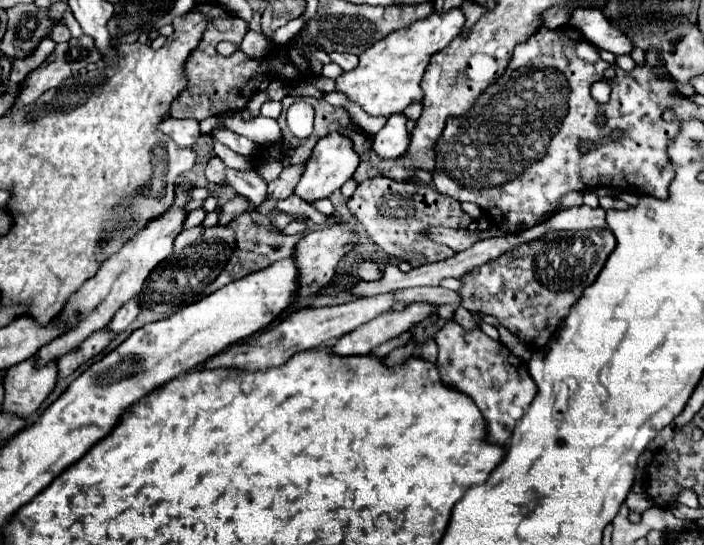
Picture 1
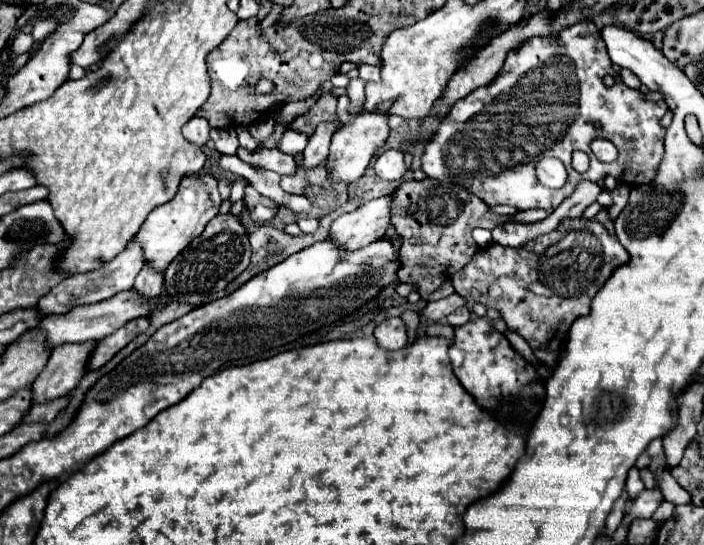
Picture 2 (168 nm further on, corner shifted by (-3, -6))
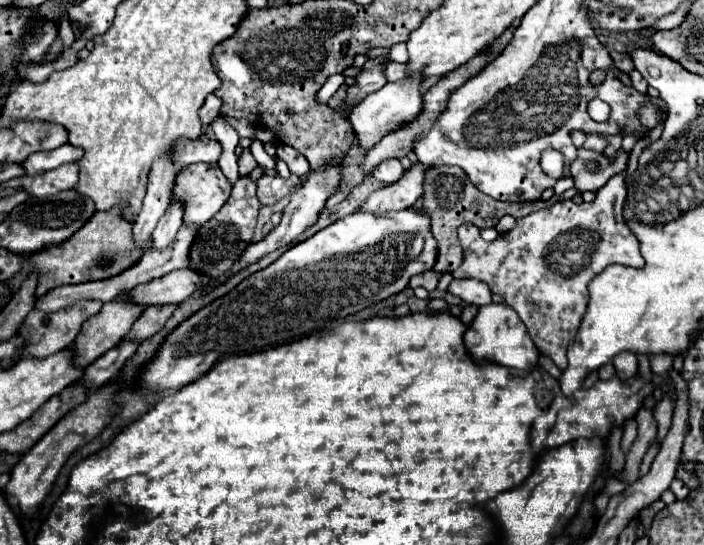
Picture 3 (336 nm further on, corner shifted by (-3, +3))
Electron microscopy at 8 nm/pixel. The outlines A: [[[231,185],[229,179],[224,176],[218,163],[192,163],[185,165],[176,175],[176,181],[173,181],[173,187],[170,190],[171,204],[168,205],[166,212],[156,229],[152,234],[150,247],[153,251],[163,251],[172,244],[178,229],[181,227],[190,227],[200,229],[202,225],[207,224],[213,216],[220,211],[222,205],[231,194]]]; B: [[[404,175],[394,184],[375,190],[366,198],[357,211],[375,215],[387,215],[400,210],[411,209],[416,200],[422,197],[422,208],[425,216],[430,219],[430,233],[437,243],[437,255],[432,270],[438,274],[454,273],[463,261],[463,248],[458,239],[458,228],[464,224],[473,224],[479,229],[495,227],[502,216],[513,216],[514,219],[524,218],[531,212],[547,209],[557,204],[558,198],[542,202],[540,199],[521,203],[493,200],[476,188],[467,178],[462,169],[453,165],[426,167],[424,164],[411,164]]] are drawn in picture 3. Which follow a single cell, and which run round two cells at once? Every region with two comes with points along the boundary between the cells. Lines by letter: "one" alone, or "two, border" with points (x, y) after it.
A: two, border (172, 202), (175, 202), (181, 209), (180, 223), (183, 226)
B: two, border (427, 167), (423, 172), (421, 196)

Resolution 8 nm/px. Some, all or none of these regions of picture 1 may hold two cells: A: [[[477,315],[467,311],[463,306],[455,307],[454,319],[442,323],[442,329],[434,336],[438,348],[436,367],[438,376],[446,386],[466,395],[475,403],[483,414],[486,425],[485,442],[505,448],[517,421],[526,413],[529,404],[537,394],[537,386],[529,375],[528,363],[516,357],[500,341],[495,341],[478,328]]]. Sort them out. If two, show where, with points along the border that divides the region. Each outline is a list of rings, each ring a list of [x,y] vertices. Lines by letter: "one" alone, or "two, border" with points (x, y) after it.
A: two, border (453, 320), (465, 330), (477, 328)

